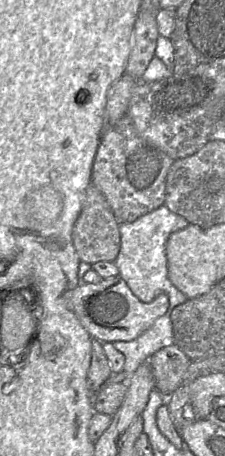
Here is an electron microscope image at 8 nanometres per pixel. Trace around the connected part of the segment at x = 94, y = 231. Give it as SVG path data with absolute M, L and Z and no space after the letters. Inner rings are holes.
M90 182L82 211L72 233L76 252L83 262L95 264L100 261L115 262L121 247L119 223L104 195Z

